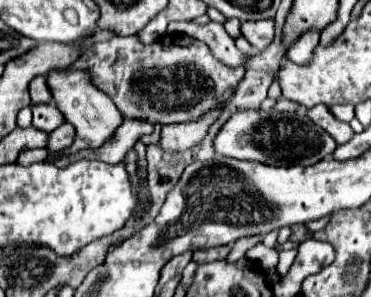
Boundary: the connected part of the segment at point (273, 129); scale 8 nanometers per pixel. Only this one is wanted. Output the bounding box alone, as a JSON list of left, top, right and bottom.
[213,110,337,166]

